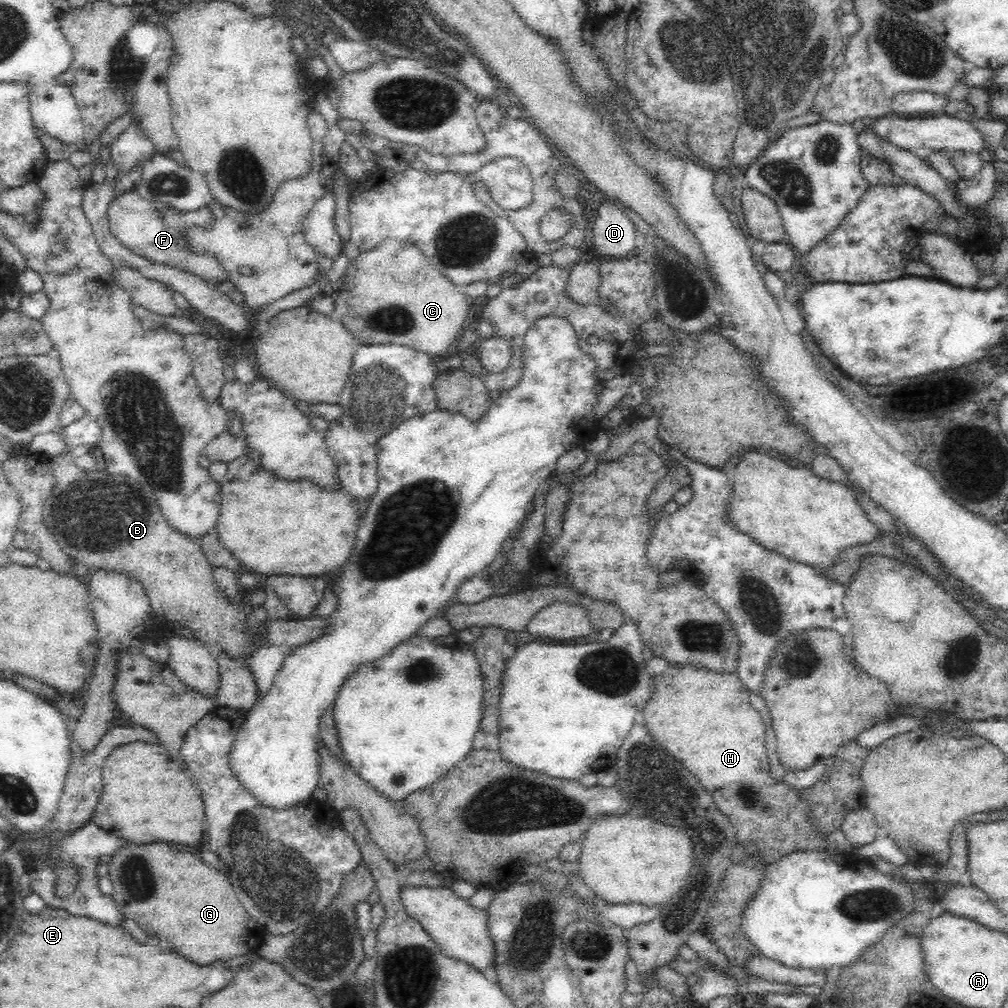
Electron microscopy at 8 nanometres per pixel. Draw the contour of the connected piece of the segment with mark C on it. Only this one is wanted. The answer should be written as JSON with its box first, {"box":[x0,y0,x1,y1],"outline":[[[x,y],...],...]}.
{"box":[328,239,470,357],"outline":[[[394,239],[383,240],[376,248],[360,253],[328,294],[334,300],[334,316],[363,345],[404,344],[430,357],[447,355],[450,346],[463,332],[470,299],[445,274],[440,274],[427,256],[414,244]]]}

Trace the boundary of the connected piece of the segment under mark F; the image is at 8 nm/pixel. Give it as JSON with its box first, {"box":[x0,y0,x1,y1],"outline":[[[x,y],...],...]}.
{"box":[107,189,230,285],"outline":[[[133,189],[121,192],[110,200],[107,217],[110,233],[120,241],[120,245],[134,251],[136,255],[150,262],[196,274],[212,285],[230,282],[229,272],[224,270],[217,256],[209,252],[194,252],[185,240],[185,232],[189,228],[209,229],[215,222],[215,216],[207,204],[193,211],[180,212],[166,203],[148,201]]]}

